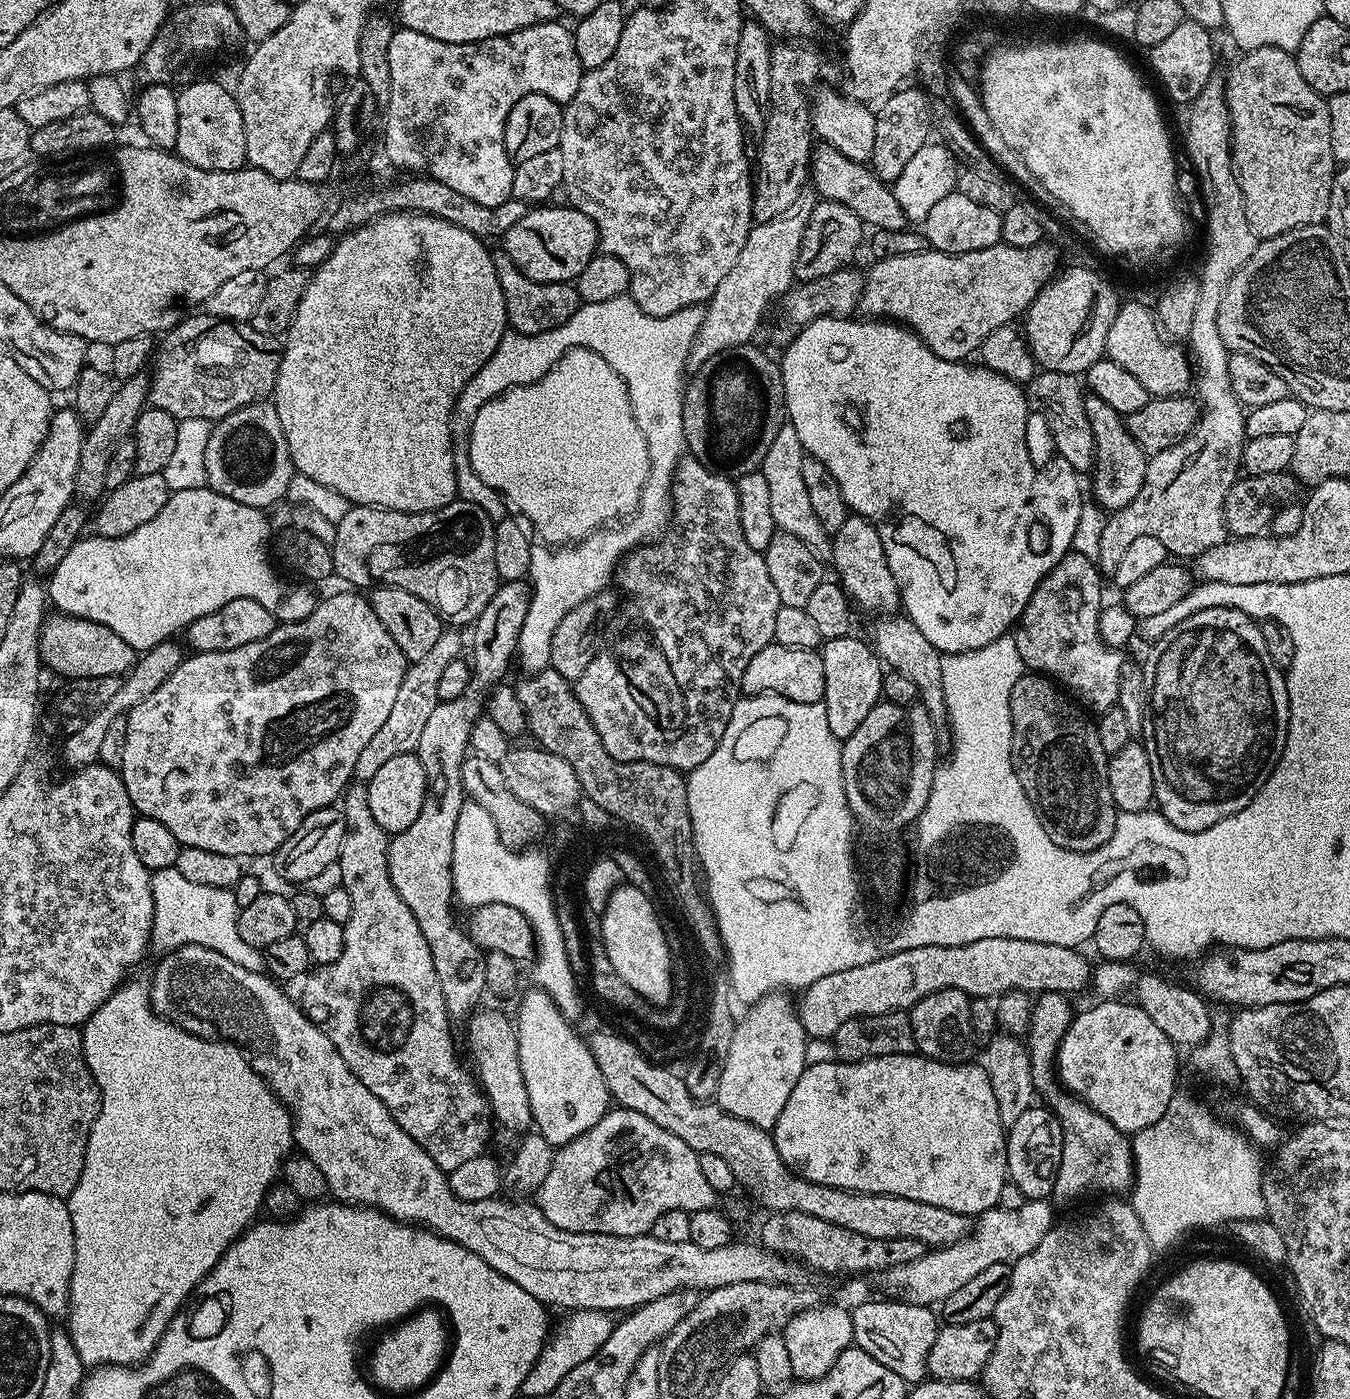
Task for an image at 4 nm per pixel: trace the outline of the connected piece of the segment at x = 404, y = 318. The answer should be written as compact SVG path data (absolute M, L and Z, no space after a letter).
M392 212L341 235L333 243L330 258L311 273L302 302L294 314L292 324L282 340L280 369L274 389L274 403L282 430L286 434L286 446L290 450L292 467L306 478L314 478L330 490L338 490L349 505L370 504L373 508L389 508L399 512L429 512L457 499L455 462L452 453L451 416L462 390L482 370L484 363L498 350L505 332L509 331L506 314L506 298L502 298L502 286L498 282L493 253L481 237L454 226L442 218L427 216L421 212Z

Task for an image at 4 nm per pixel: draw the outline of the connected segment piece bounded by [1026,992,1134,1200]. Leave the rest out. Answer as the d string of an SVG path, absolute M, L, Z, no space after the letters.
M1041 992L1032 1005L1032 1021L1028 1023L1026 1047L1032 1063L1032 1077L1039 1099L1053 1112L1062 1126L1062 1162L1058 1166L1058 1178L1054 1182L1052 1196L1060 1200L1076 1200L1079 1196L1088 1196L1091 1192L1108 1192L1104 1194L1124 1194L1134 1183L1134 1165L1132 1163L1132 1146L1129 1137L1118 1131L1102 1114L1098 1114L1085 1100L1065 1090L1059 1079L1056 1066L1056 1051L1060 1049L1060 1040L1072 1024L1074 1008L1068 1005L1069 997L1063 992Z

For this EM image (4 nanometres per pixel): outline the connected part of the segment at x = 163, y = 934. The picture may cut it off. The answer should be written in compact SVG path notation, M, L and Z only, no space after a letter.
M176 867L151 873L154 914L152 915L152 939L150 941L157 953L167 954L187 944L206 946L226 954L230 962L238 962L251 972L264 972L264 954L259 948L251 948L242 942L238 934L236 918L236 893L231 888L216 889L214 886L198 886L178 874Z

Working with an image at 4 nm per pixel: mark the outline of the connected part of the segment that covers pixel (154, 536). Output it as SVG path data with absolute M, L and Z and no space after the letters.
M207 486L172 492L157 516L130 534L118 538L88 534L77 539L70 554L51 572L52 581L47 581L51 607L57 613L98 622L114 630L118 638L137 650L173 639L175 632L183 633L189 624L206 614L214 614L218 606L226 606L234 598L254 598L281 624L310 618L318 596L307 588L307 583L291 584L272 569L268 561L268 520L264 516L267 516L265 509L234 502L234 498L226 498L226 494Z

